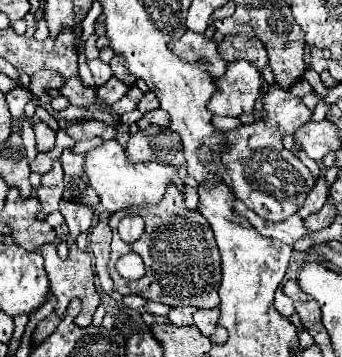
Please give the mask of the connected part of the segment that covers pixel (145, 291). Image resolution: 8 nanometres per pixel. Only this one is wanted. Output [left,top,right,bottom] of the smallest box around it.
[110,184,220,308]

